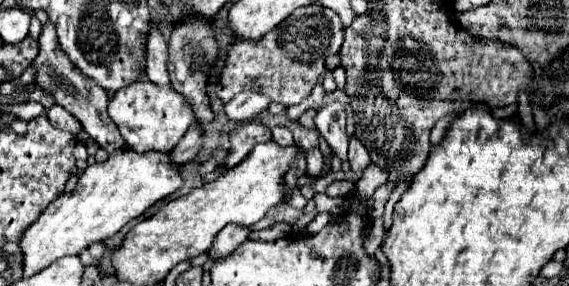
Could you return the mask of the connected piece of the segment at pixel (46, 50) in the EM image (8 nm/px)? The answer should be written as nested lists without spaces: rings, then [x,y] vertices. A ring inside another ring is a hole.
[[[47,21],[41,29],[41,35],[39,35],[39,45],[41,45],[41,51],[37,55],[37,59],[33,61],[33,67],[37,69],[37,87],[43,89],[43,91],[49,91],[53,95],[53,99],[63,107],[67,109],[73,117],[79,119],[79,123],[83,125],[83,131],[99,145],[103,147],[107,153],[115,153],[115,151],[121,151],[125,149],[125,141],[117,129],[117,125],[109,119],[107,115],[107,103],[109,103],[109,97],[107,97],[107,91],[103,87],[99,87],[95,81],[91,81],[87,75],[83,75],[75,65],[71,65],[69,57],[65,55],[65,51],[59,47],[59,41],[57,41],[57,33],[55,33],[55,25],[51,21]]]

